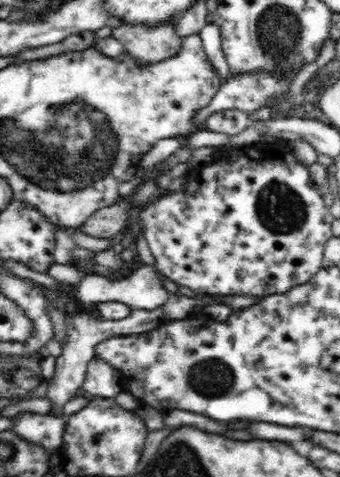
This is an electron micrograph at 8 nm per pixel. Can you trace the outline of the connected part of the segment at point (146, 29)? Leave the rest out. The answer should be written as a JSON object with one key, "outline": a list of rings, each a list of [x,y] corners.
{"outline":[[[174,15],[154,24],[123,23],[113,28],[111,35],[122,43],[122,53],[133,55],[137,62],[160,62],[180,52],[183,38],[174,29],[178,19]]]}

